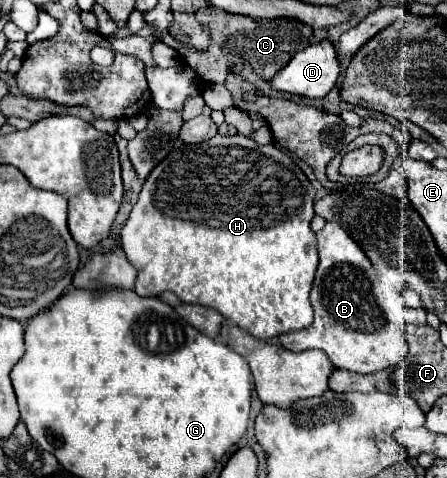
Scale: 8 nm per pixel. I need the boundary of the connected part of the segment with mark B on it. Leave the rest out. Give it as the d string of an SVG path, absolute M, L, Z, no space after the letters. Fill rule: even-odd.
M328 221L316 237L320 265L310 293L310 301L314 305L314 321L306 329L290 331L284 337L280 335L280 343L290 351L320 349L328 355L334 367L364 375L398 365L408 353L404 325L390 321L376 303L372 293L372 277L376 271L370 259L336 221Z

